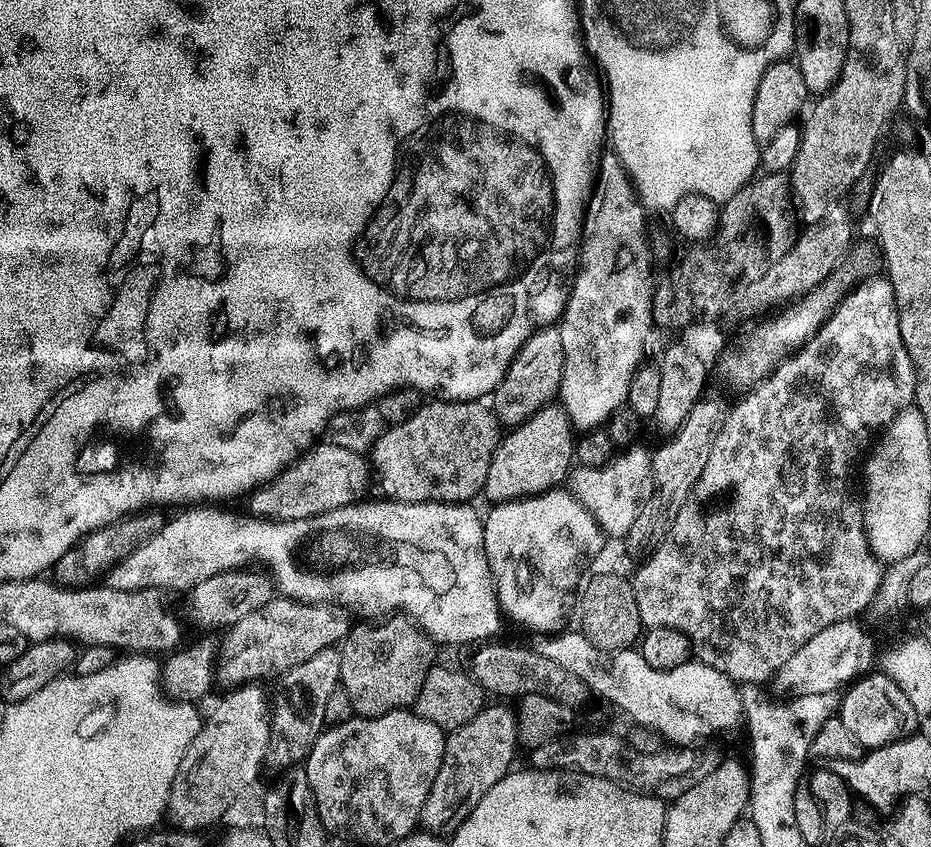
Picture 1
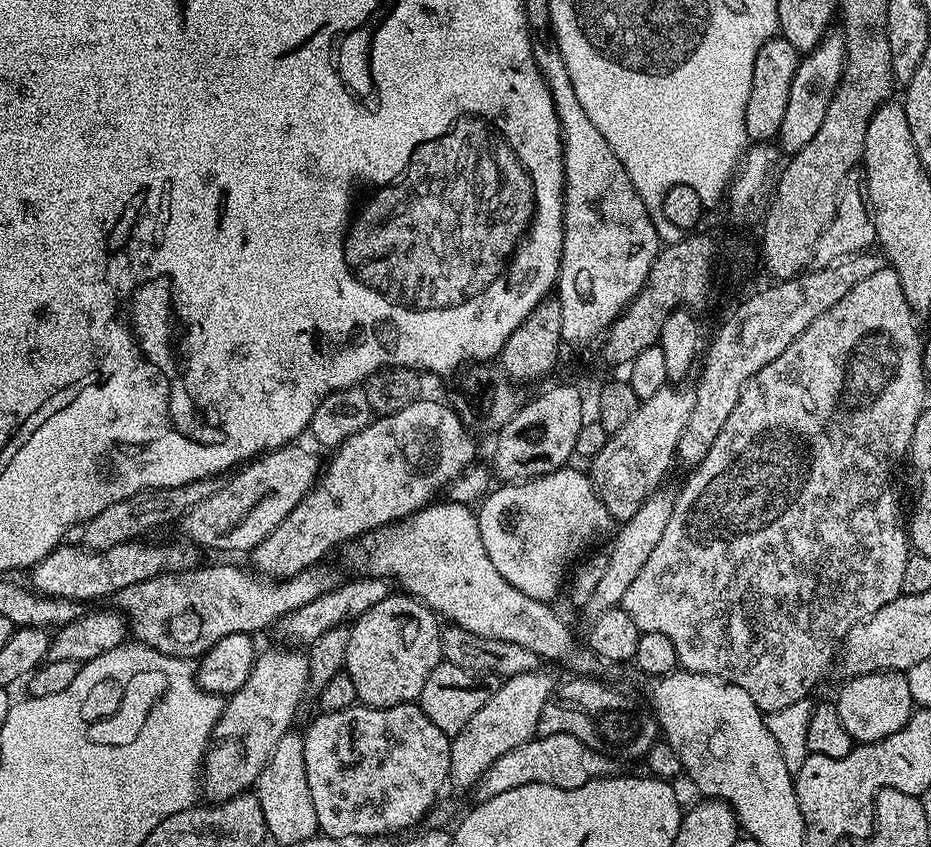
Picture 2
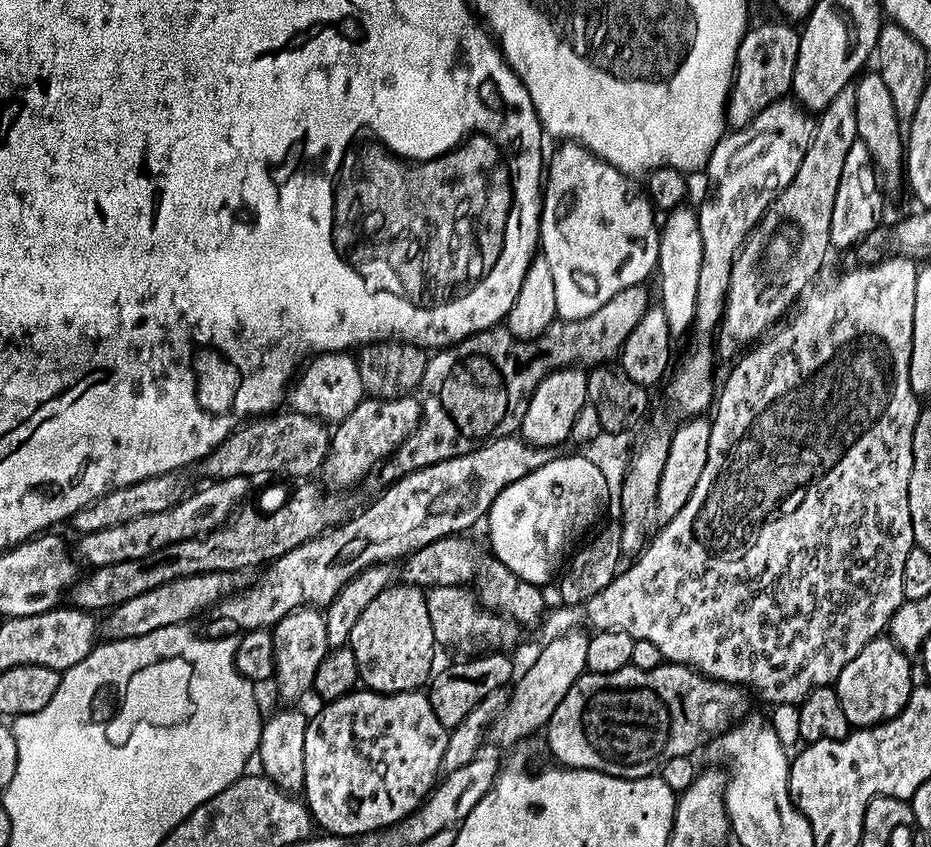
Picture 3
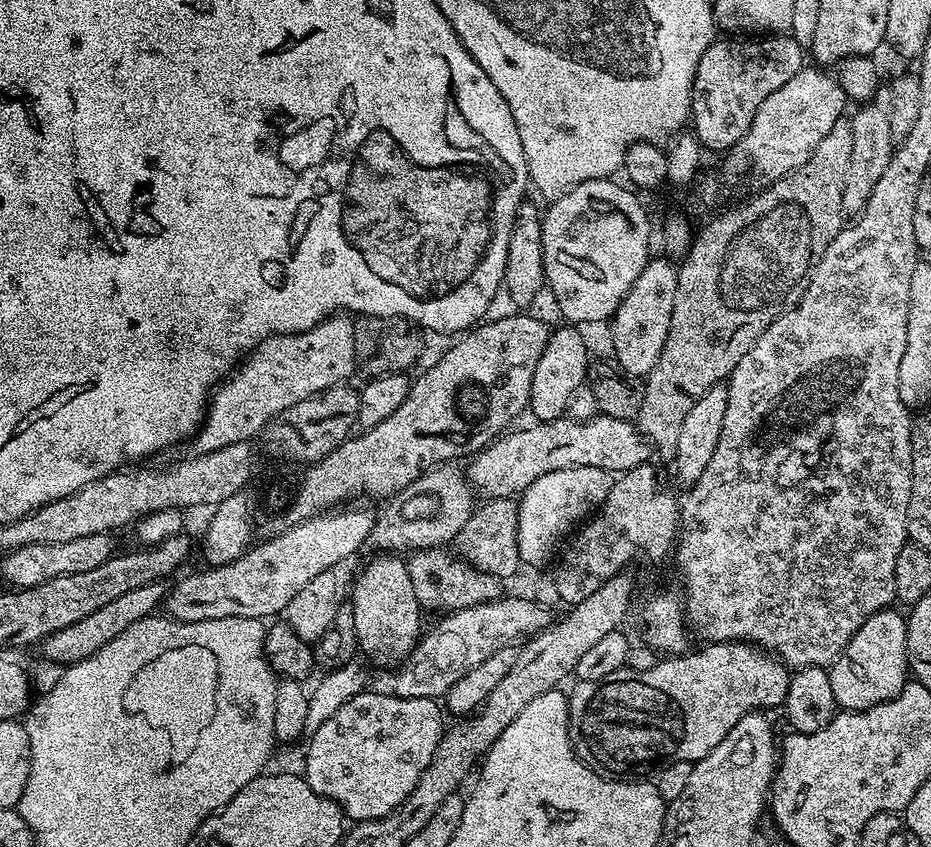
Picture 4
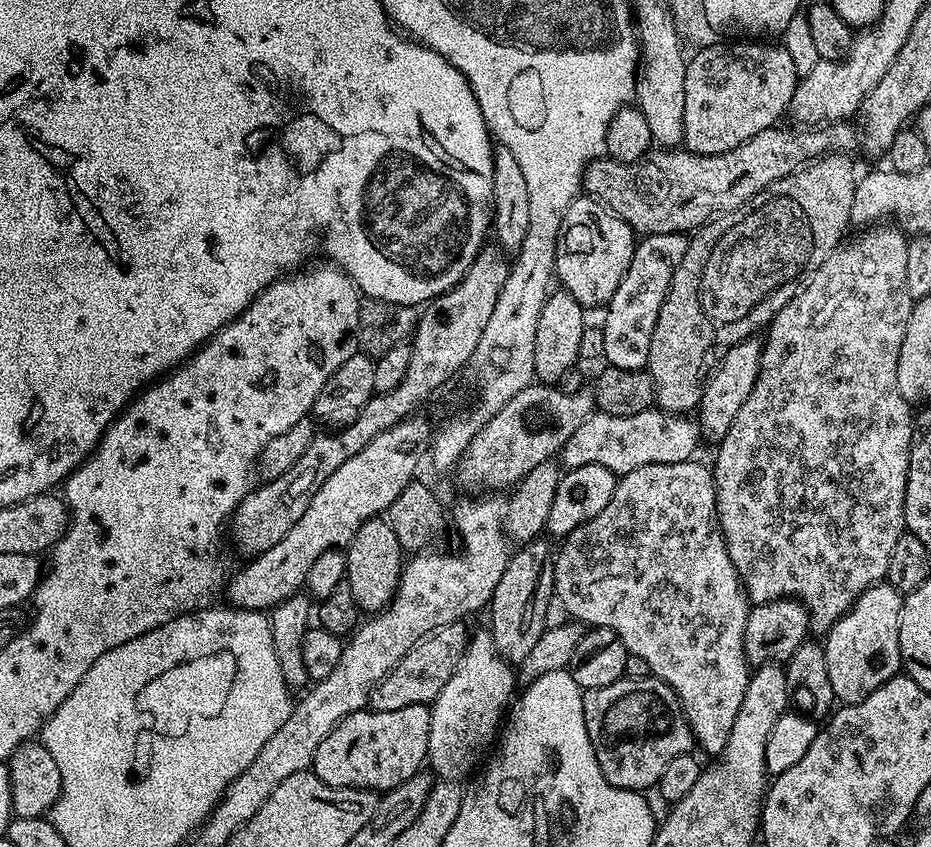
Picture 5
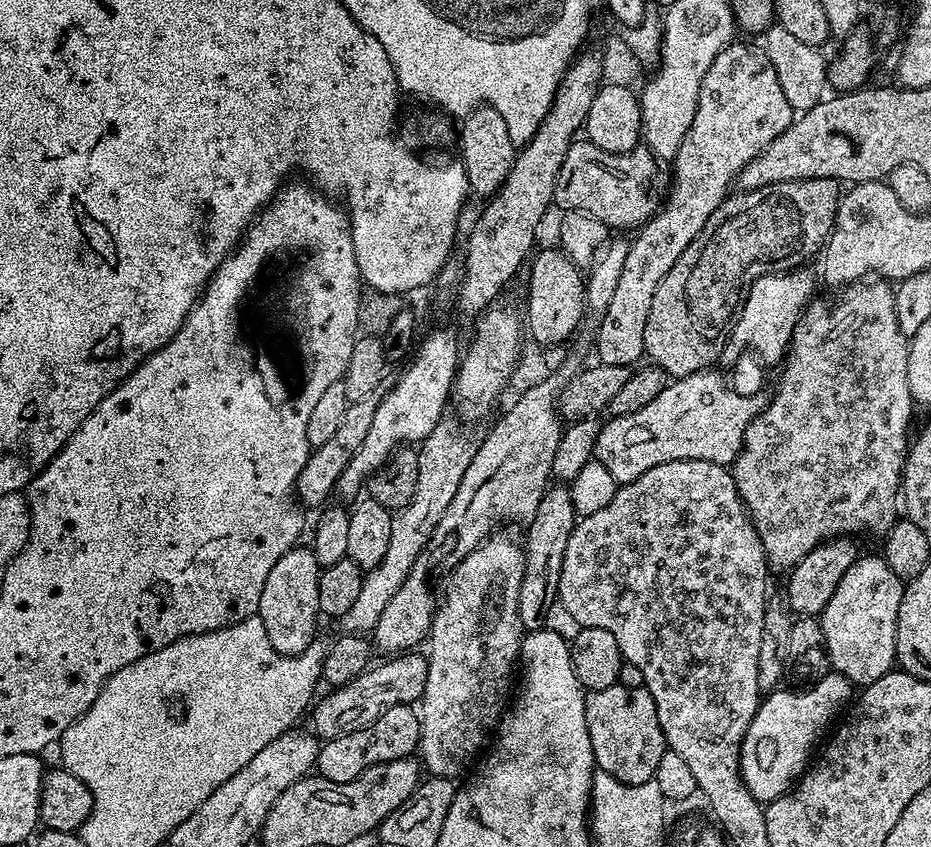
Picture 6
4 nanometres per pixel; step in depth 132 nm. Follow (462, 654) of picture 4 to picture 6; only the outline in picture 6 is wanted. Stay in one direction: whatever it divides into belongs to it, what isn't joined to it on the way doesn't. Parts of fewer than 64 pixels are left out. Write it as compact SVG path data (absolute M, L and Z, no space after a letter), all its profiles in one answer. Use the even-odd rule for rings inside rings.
M409 650L403 654L393 655L385 659L388 660L385 664L377 663L369 667L368 671L351 680L349 684L344 684L341 688L332 688L329 696L321 704L317 703L311 709L313 728L311 731L321 741L333 740L342 734L354 734L354 730L370 726L382 714L386 714L386 710L394 706L415 705L423 697L428 677L427 659L418 653L419 651Z

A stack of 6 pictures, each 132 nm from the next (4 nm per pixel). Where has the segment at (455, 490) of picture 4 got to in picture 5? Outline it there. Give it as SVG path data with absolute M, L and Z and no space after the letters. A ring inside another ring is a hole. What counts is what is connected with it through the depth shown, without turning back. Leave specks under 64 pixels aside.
M533 382L529 388L514 394L514 398L510 398L510 402L506 402L506 406L502 406L502 410L490 418L490 422L480 427L470 446L466 446L461 454L454 469L454 477L462 487L469 488L472 494L496 494L499 488L511 489L522 478L526 478L534 466L542 466L542 462L553 459L566 446L570 434L574 434L574 430L578 430L578 426L582 426L582 422L586 422L586 418L590 418L595 411L596 394L591 387L580 388L577 392L563 392L560 386Z

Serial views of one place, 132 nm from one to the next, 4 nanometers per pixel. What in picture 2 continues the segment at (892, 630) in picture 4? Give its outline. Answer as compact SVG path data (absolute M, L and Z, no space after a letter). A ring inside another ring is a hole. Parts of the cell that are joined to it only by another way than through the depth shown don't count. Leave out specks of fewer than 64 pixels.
M871 672L865 676L854 676L843 681L840 693L834 697L838 718L850 733L853 741L861 744L878 742L898 734L902 726L912 717L914 705L907 675L899 672Z

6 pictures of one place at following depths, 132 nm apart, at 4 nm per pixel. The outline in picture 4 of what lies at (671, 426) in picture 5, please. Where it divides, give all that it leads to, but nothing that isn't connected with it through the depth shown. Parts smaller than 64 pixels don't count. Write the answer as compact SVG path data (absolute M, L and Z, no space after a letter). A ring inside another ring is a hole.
M596 414L584 421L561 418L532 422L529 428L512 431L497 436L467 461L466 475L477 497L484 500L515 497L526 491L534 478L542 478L542 474L552 474L554 470L598 466L607 472L619 474L629 472L649 459L650 445L631 420Z

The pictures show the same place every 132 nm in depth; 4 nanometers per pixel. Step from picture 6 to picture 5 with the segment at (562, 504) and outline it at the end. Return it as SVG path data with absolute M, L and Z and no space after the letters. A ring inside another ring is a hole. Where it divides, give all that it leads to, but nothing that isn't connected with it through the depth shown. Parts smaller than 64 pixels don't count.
M537 538L523 545L508 557L506 570L492 595L490 613L492 641L498 654L509 664L518 666L534 650L538 638L542 638L546 627L546 606L551 602L556 583L554 582L554 548L544 538Z

